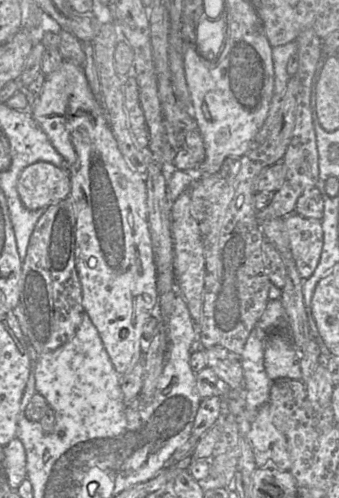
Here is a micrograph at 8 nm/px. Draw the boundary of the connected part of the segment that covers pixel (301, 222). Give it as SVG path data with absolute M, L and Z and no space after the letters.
M292 213L284 219L297 270L307 280L314 273L323 249L323 229L319 220Z

